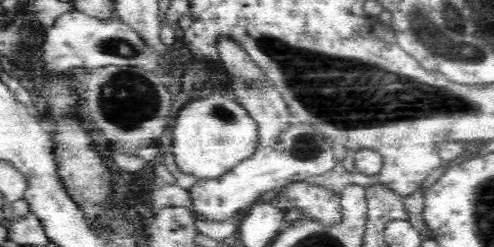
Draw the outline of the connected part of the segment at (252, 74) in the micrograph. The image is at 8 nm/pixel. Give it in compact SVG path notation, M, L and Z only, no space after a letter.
M223 38L216 47L221 63L230 76L247 79L249 83L256 83L265 76L263 70L250 59L241 46L233 42L233 39Z

